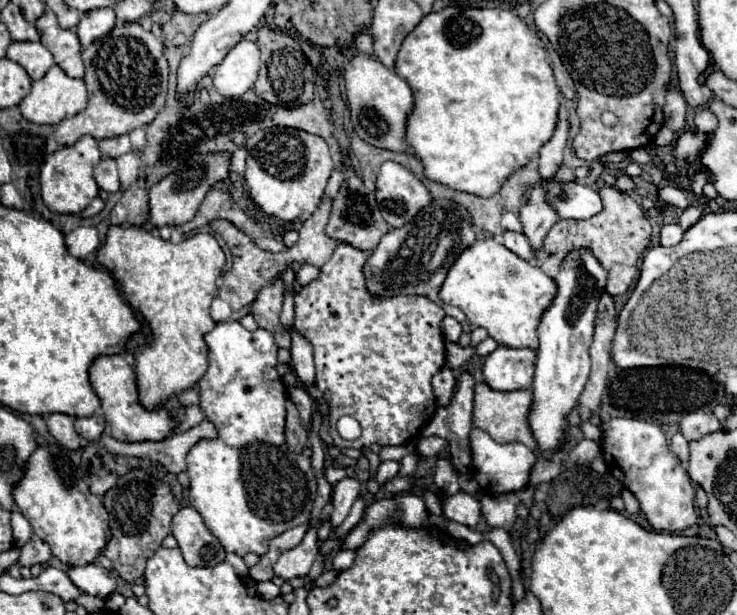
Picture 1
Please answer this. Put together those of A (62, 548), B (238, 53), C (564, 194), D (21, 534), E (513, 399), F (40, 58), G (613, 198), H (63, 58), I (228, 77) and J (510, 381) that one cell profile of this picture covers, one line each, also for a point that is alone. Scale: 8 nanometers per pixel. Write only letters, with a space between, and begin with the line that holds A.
A
B I
C
D
E
F
G
H
J

